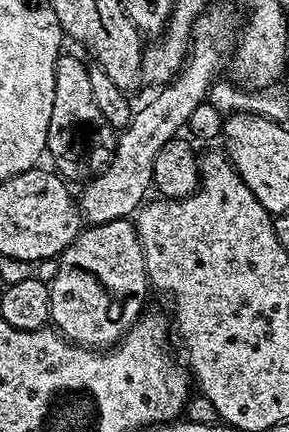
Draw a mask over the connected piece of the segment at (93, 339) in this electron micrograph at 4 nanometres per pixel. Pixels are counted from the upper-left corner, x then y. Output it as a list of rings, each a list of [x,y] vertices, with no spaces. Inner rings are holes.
[[[130,220],[108,221],[107,224],[92,224],[84,228],[73,239],[73,243],[57,258],[59,266],[55,269],[55,278],[50,278],[51,319],[50,324],[62,333],[68,341],[89,349],[106,350],[114,346],[131,330],[144,312],[143,304],[149,294],[147,264],[143,254],[143,244],[134,224]]]

